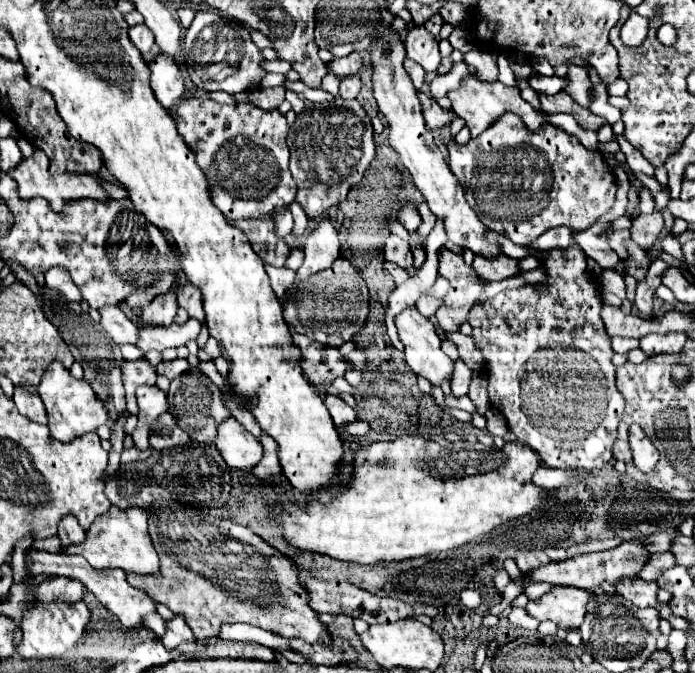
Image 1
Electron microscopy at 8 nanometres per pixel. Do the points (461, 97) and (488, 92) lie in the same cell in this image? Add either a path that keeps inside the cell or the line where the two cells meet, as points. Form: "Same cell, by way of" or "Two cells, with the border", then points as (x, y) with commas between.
Same cell, by way of (475, 99)

